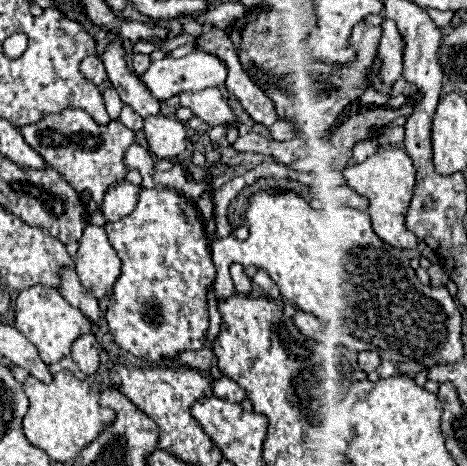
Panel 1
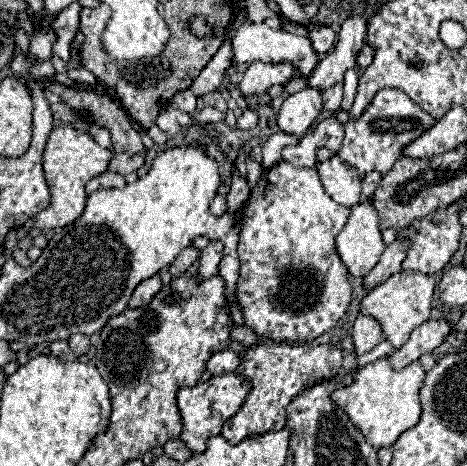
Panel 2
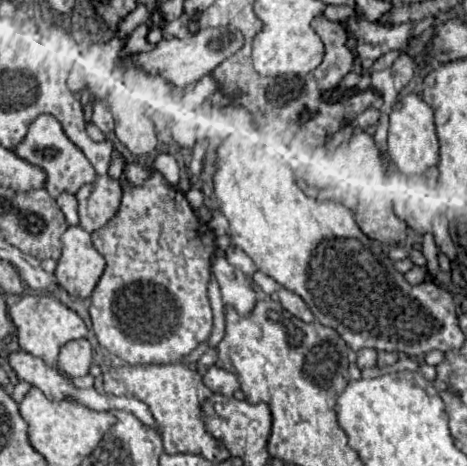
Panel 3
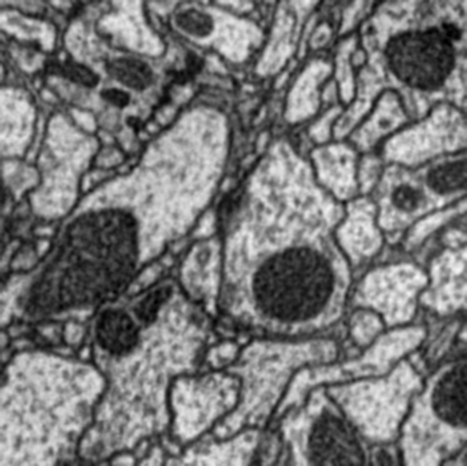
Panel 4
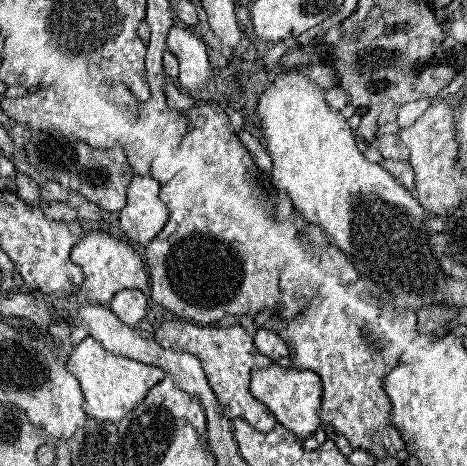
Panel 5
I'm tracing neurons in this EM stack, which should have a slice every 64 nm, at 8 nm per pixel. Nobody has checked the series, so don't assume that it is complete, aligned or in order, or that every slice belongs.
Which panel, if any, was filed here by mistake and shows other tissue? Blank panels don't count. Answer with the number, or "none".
none

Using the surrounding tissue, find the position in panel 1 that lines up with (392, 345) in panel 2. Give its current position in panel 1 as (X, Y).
(57, 361)

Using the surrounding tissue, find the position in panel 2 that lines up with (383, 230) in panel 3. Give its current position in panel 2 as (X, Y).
(56, 216)

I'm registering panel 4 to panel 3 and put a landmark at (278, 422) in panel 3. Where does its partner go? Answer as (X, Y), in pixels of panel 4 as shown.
(164, 398)

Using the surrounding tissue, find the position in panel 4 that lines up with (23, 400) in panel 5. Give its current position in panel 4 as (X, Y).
(464, 427)

